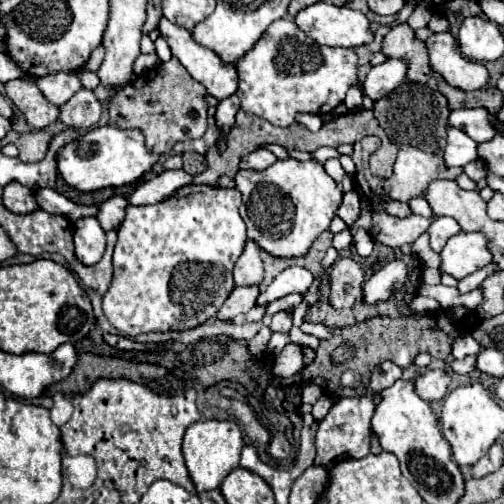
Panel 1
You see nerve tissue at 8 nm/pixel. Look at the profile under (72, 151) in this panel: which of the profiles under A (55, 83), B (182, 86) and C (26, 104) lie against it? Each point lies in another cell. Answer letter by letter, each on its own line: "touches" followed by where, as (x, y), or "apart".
A: apart
B: touches (141, 134)
C: apart

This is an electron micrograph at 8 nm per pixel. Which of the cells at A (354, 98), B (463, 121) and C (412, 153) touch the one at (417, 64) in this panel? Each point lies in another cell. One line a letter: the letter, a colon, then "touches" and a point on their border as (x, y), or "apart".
A: apart
B: apart
C: touches (415, 82)

